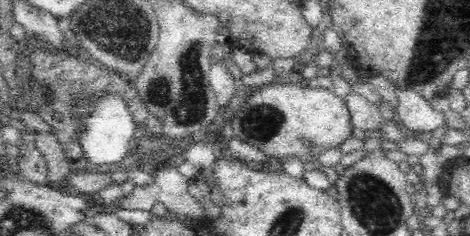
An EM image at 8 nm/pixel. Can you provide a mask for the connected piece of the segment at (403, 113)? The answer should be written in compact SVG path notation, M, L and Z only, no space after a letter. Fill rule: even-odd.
M395 85L395 94L398 98L396 113L409 132L425 133L446 125L444 114L436 111L430 101L412 89L402 89Z

